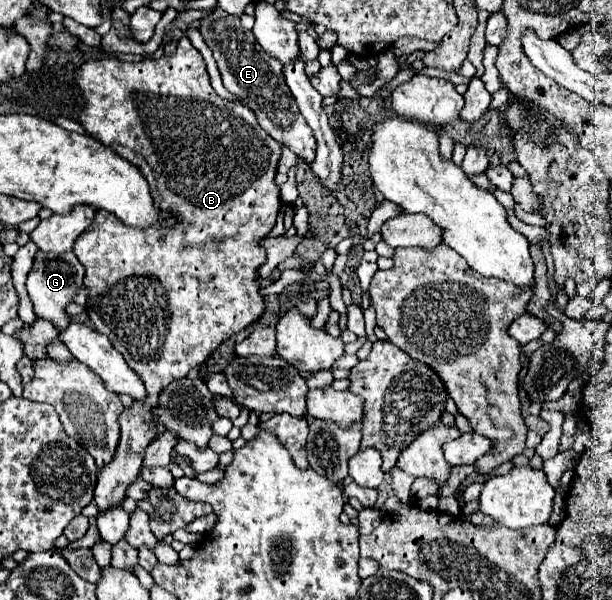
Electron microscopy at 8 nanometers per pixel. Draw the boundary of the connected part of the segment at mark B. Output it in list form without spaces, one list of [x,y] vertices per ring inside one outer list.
[[[187,36],[179,40],[173,56],[163,56],[161,60],[85,62],[77,72],[77,82],[87,100],[83,114],[79,114],[79,122],[103,144],[121,142],[133,148],[141,146],[139,154],[145,156],[157,174],[157,186],[151,192],[155,204],[173,212],[179,220],[173,230],[161,230],[159,226],[141,230],[123,226],[115,214],[99,210],[91,228],[77,238],[73,248],[75,256],[85,266],[85,286],[91,290],[87,300],[91,322],[101,334],[109,336],[111,344],[123,354],[127,364],[143,378],[149,392],[145,404],[135,402],[131,414],[121,414],[117,454],[109,466],[99,470],[95,504],[99,506],[99,512],[103,512],[121,506],[129,484],[139,476],[145,448],[157,432],[149,408],[157,404],[159,390],[169,382],[187,376],[191,368],[203,364],[223,340],[245,330],[265,310],[263,296],[257,292],[257,266],[265,260],[265,250],[259,246],[259,240],[263,240],[275,226],[281,208],[279,188],[275,184],[281,146],[259,126],[255,114],[247,106],[215,94],[205,60]]]

